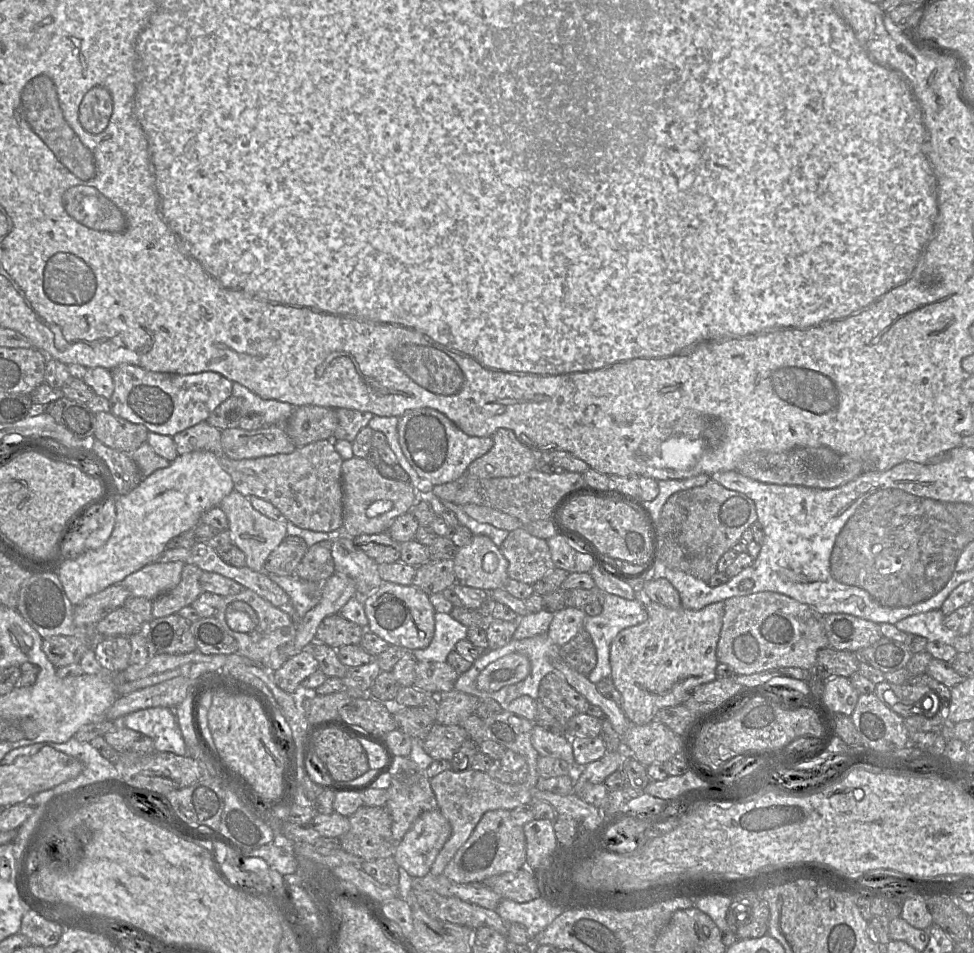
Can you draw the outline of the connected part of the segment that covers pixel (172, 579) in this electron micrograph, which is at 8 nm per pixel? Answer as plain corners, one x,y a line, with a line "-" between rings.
150,563
127,576
121,583
131,596
153,601
178,585
184,564

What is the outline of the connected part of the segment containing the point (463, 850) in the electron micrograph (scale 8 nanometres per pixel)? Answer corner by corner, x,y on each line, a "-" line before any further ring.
506,809
487,811
481,817
467,841
457,850
443,871
443,875
455,883
482,882
485,879
506,872
517,871
526,866
526,838
523,826
517,825

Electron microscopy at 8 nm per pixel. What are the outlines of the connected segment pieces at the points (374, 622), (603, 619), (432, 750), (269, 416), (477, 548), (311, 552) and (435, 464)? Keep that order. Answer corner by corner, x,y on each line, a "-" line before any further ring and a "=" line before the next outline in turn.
382,582
370,595
362,598
368,619
366,630
383,639
389,646
398,646
407,650
425,649
431,643
435,628
435,610
429,601
429,595
410,585
401,586
=
601,593
600,601
602,612
587,616
583,626
591,635
597,652
597,664
588,675
589,680
595,684
611,676
610,646
617,634
644,622
648,617
643,598
628,600
614,594
=
435,724
421,745
433,760
451,761
466,739
467,734
461,725
=
238,382
233,383
232,396
242,398
247,403
249,414
261,416
267,425
281,425
291,415
293,405
274,399
263,399
=
473,535
467,544
458,548
453,569
457,583
489,593
503,587
509,578
507,560
500,547
485,535
=
322,541
308,547
295,576
309,582
323,583
334,573
331,541
=
418,408
403,413
397,424
402,452
418,476
431,486
452,482
467,471
468,465
490,450
491,437
468,436
443,413
432,408

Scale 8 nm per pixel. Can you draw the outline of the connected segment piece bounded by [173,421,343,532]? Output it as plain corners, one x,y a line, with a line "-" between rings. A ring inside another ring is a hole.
202,421
173,436
178,455
193,451
212,452
219,460
222,468
231,476
234,489
246,497
256,496
270,502
286,519
295,526
315,532
331,532
342,530
343,492
341,466
343,459
334,447
333,440
319,440
307,445
296,447
288,454
274,454
258,458
233,460
222,447
221,431

